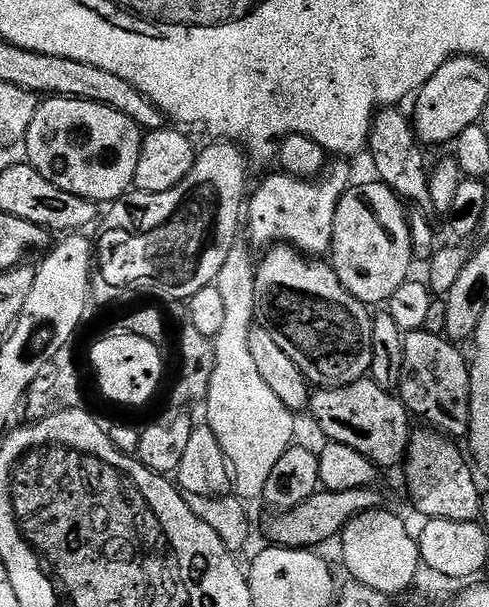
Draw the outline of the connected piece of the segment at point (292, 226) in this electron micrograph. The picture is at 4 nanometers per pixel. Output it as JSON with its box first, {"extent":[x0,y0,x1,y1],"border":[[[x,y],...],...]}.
{"extent":[246,162,353,257],"border":[[[329,162],[317,179],[295,179],[283,173],[266,176],[246,199],[247,242],[253,248],[287,245],[309,257],[319,256],[320,243],[331,244],[336,207],[353,182],[352,171],[344,163],[347,162]]]}

